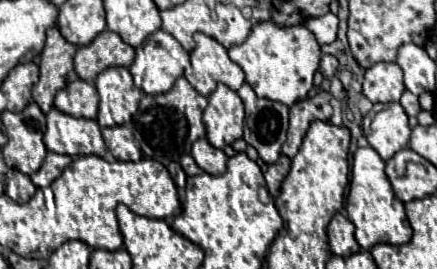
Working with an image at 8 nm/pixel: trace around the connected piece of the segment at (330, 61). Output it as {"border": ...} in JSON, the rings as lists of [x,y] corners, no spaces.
{"border":[[[323,54],[323,56],[321,56],[319,70],[321,70],[321,74],[323,74],[325,78],[333,78],[335,72],[337,72],[337,66],[339,66],[339,62],[337,62],[335,56],[331,56],[331,54]]]}

